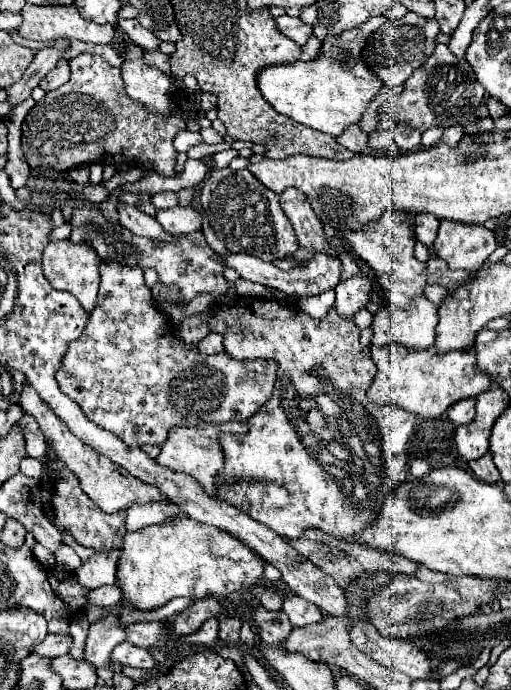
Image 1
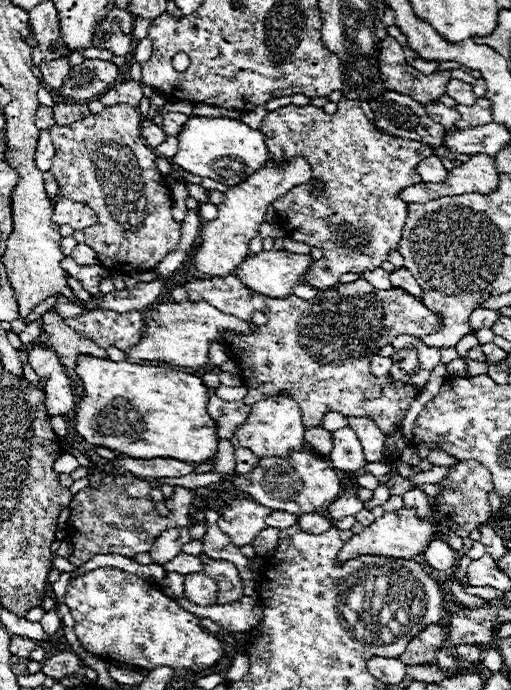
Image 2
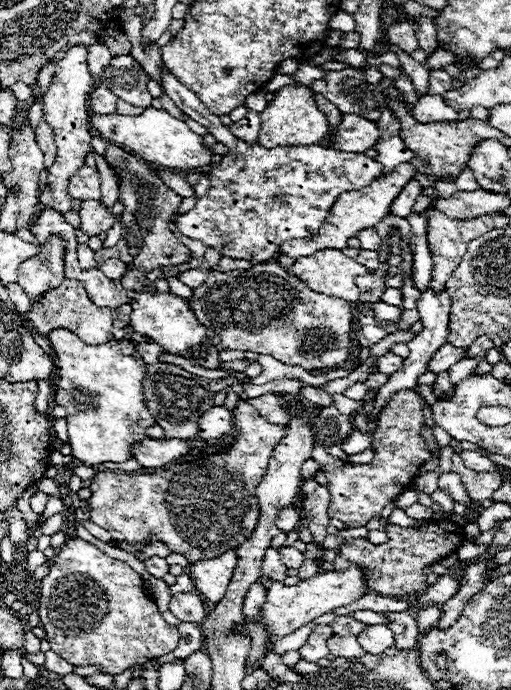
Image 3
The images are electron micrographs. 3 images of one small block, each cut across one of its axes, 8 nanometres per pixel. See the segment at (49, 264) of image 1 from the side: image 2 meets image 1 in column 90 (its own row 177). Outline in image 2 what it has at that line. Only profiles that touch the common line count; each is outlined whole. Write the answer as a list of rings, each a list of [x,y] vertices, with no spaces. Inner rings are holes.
[[[294,158],[282,168],[266,164],[260,172],[254,172],[250,178],[246,178],[246,182],[230,186],[228,192],[224,192],[224,202],[218,204],[218,216],[200,226],[200,244],[196,246],[196,254],[192,254],[192,266],[212,278],[232,274],[236,266],[248,256],[248,244],[258,236],[258,228],[264,222],[268,206],[278,196],[284,196],[290,188],[310,180],[310,176],[312,172],[306,160]]]

